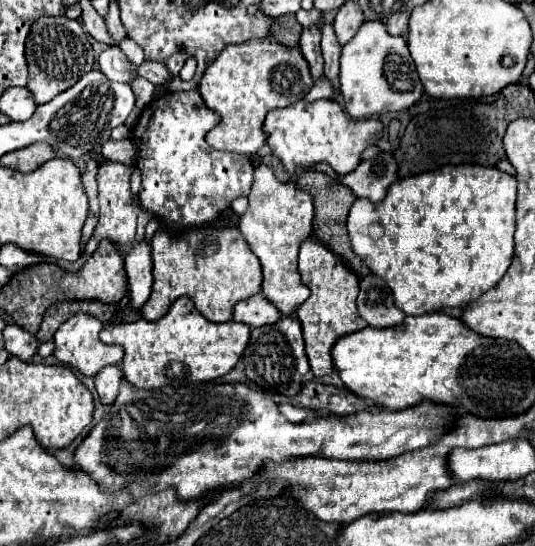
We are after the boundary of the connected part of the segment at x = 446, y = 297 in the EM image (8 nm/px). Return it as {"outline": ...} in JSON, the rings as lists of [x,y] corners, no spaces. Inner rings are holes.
{"outline":[[[445,165],[435,171],[425,171],[419,175],[411,175],[405,179],[399,179],[391,185],[387,197],[379,203],[371,203],[367,199],[355,199],[349,217],[347,217],[347,231],[353,245],[353,251],[369,265],[369,269],[379,277],[383,277],[393,295],[395,305],[405,311],[407,315],[423,315],[433,313],[443,307],[465,307],[471,299],[479,299],[483,293],[493,289],[501,277],[507,273],[511,259],[513,259],[513,233],[515,233],[515,199],[517,199],[517,179],[499,171],[497,167],[485,167],[485,165]]]}

